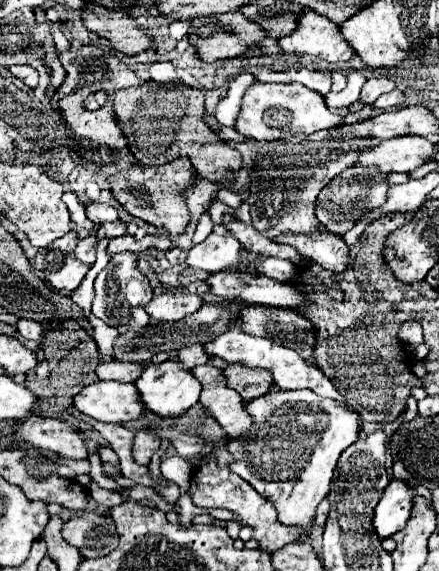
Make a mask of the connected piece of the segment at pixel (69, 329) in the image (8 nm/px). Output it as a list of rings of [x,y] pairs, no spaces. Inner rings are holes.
[[[64,321],[58,327],[46,325],[36,359],[38,359],[36,369],[26,373],[26,387],[32,389],[32,393],[40,399],[38,403],[40,413],[60,409],[60,407],[68,409],[74,401],[74,395],[80,393],[80,389],[98,381],[96,371],[94,371],[96,365],[100,363],[98,347],[94,339],[86,335],[86,331],[76,321]]]

